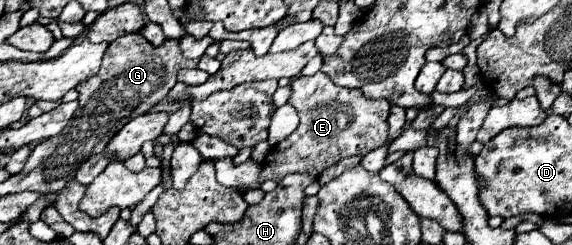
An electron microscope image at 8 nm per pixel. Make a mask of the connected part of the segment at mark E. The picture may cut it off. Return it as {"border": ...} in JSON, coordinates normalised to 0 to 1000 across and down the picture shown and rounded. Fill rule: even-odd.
{"border":[[[561,290],[544,314],[516,314],[509,331],[509,363],[512,380],[505,420],[519,445],[519,469],[526,486],[523,518],[488,592],[474,600],[470,633],[460,657],[453,747],[467,731],[491,739],[505,706],[537,706],[558,722],[589,657],[614,633],[642,633],[677,576],[677,478],[684,429],[673,404],[638,404],[631,371],[593,355]]]}

